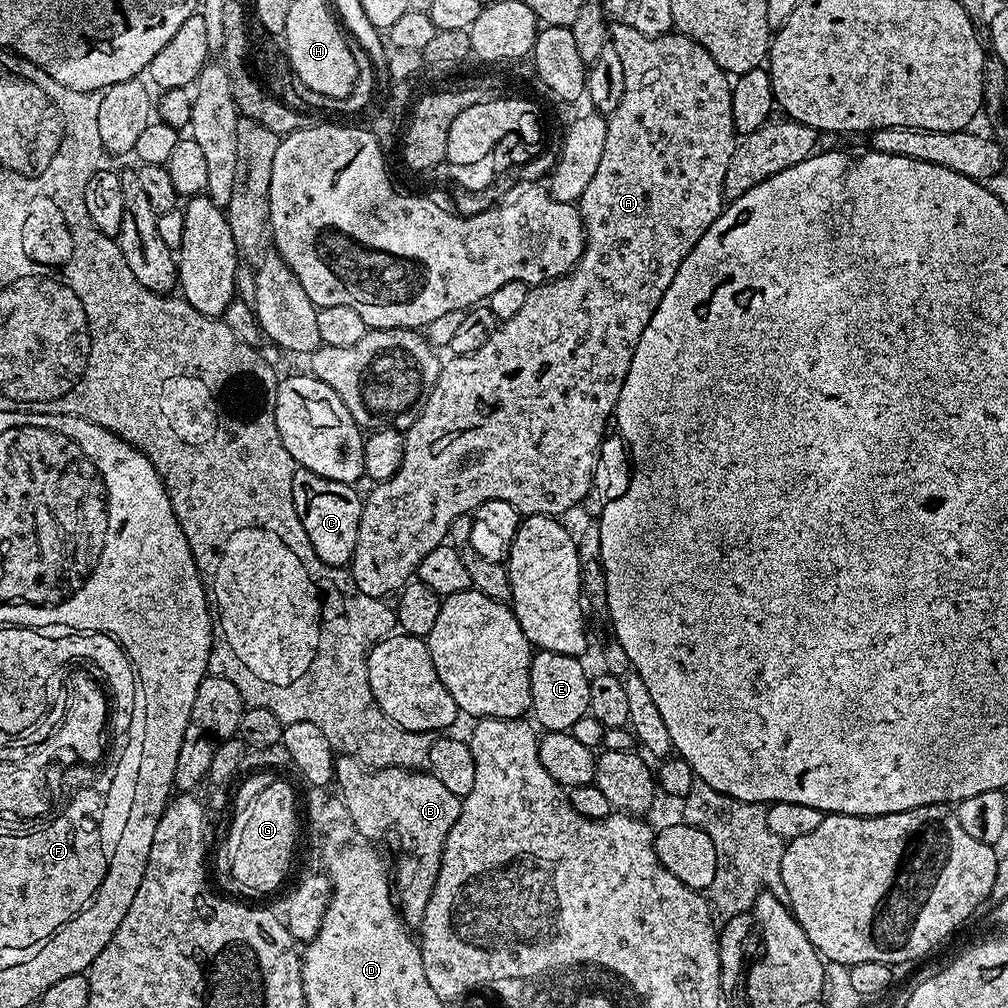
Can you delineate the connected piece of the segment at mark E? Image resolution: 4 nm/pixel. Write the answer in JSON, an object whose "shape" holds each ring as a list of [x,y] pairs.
{"shape":[[[537,651],[532,658],[530,666],[530,690],[532,691],[531,715],[536,715],[535,723],[541,729],[549,732],[566,732],[572,729],[574,722],[578,722],[578,718],[588,715],[588,707],[590,706],[590,672],[584,669],[583,659],[575,656],[567,656],[566,654],[558,654],[557,652]]]}

